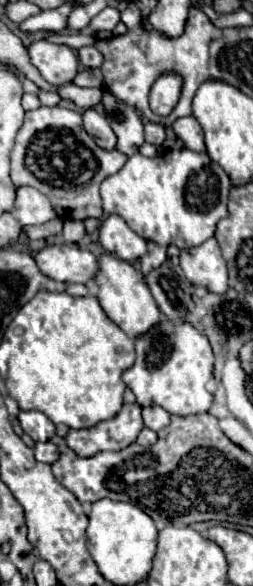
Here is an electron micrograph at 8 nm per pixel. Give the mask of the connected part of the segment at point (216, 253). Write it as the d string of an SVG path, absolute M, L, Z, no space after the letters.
M216 238L206 240L202 246L194 246L180 252L180 268L194 286L204 286L214 294L228 290L226 260Z

